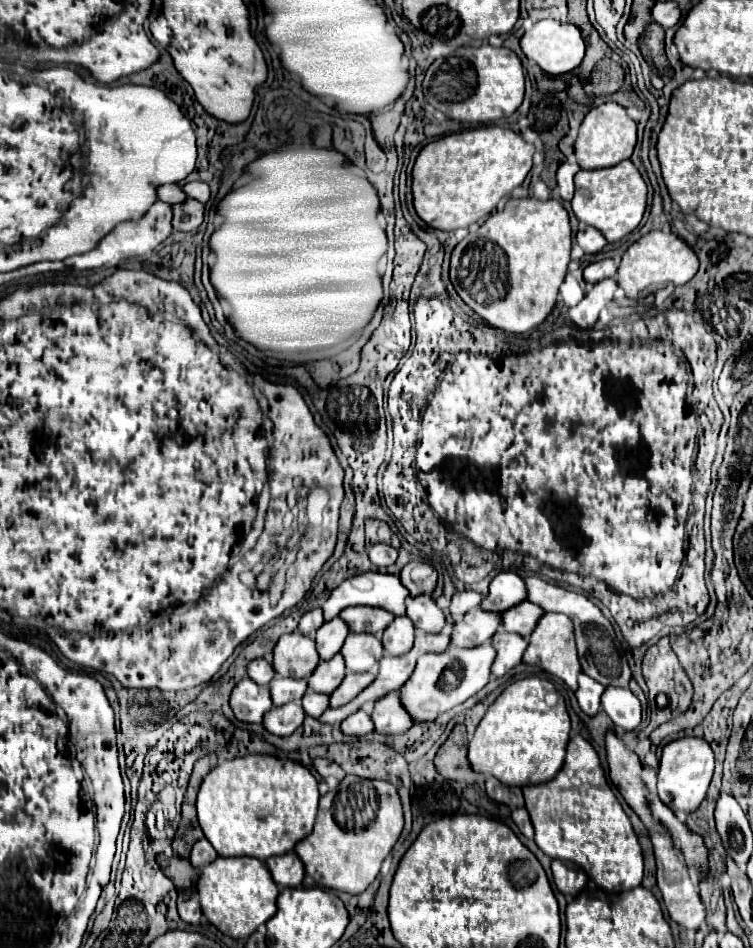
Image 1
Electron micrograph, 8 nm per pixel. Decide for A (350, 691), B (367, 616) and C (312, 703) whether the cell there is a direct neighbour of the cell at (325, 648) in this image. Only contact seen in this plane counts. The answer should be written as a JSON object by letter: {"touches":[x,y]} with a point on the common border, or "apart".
{"A":"apart","B":{"touches":[344,623]},"C":"apart"}

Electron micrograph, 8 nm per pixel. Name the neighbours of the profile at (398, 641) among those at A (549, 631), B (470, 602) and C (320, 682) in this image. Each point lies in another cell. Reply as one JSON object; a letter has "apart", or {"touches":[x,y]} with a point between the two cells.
{"A":"apart","B":"apart","C":"apart"}

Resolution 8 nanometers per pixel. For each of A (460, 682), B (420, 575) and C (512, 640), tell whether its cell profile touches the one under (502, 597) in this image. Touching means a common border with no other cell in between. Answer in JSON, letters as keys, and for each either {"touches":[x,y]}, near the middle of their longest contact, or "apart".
{"A":"apart","B":"apart","C":"apart"}

